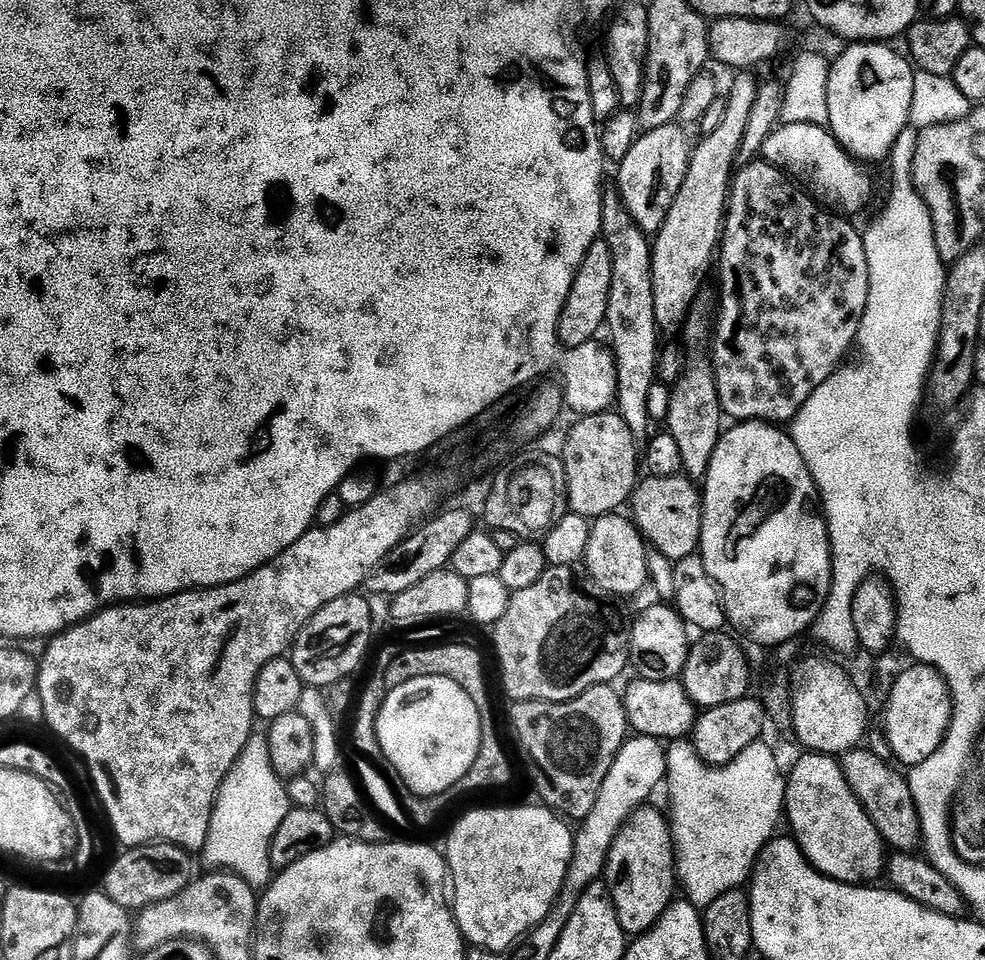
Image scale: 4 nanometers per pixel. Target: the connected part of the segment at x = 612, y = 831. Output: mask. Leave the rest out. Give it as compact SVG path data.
M639 734L625 740L602 782L600 793L594 802L594 810L590 810L588 817L575 829L572 861L568 867L566 882L560 891L559 900L552 907L552 913L548 915L552 920L552 934L566 930L566 922L570 922L570 914L574 914L574 906L578 906L580 897L591 884L597 883L603 877L614 838L633 812L651 801L648 799L651 798L652 791L659 784L661 787L665 783L667 772L668 753L661 741L653 736Z

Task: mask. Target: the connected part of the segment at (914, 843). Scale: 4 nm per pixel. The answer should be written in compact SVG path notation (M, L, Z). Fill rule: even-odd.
M861 746L844 753L842 767L846 782L850 790L854 790L858 802L862 802L866 814L870 814L870 822L874 822L885 845L898 852L915 853L922 844L920 819L905 773L895 772L882 757L875 756L866 749L867 747Z

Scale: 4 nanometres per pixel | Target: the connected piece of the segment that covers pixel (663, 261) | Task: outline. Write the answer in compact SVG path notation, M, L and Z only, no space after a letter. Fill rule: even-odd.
M748 70L741 71L740 77L732 80L732 89L726 94L724 100L724 113L722 122L718 122L718 130L707 133L700 145L691 149L688 158L686 178L682 182L682 190L678 190L678 198L670 206L670 214L666 222L655 233L656 245L650 248L652 253L652 281L654 282L654 314L657 325L661 329L676 328L683 325L700 290L700 283L708 272L708 267L713 267L714 257L718 252L718 245L722 240L722 229L726 219L726 209L730 195L730 185L737 167L736 159L739 156L739 147L742 146L743 135L746 134L746 126L750 119L750 110L754 106L758 81Z

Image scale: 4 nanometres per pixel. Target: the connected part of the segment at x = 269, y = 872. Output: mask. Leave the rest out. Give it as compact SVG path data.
M253 734L246 742L238 762L234 762L230 774L226 774L220 792L216 795L216 805L210 818L210 830L202 849L205 862L212 864L208 866L213 869L233 872L252 888L267 888L274 879L274 869L270 862L270 842L274 834L278 834L278 826L282 826L282 818L286 818L289 807L288 789L285 781L276 775L268 753L268 741L263 735Z

